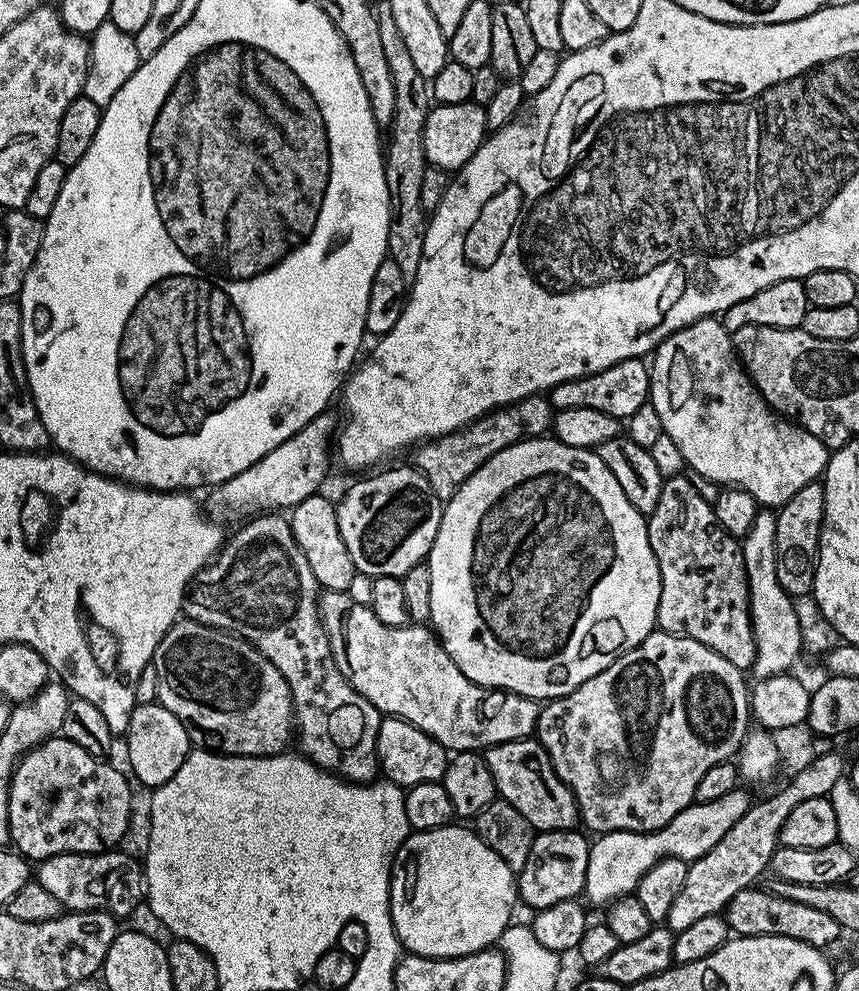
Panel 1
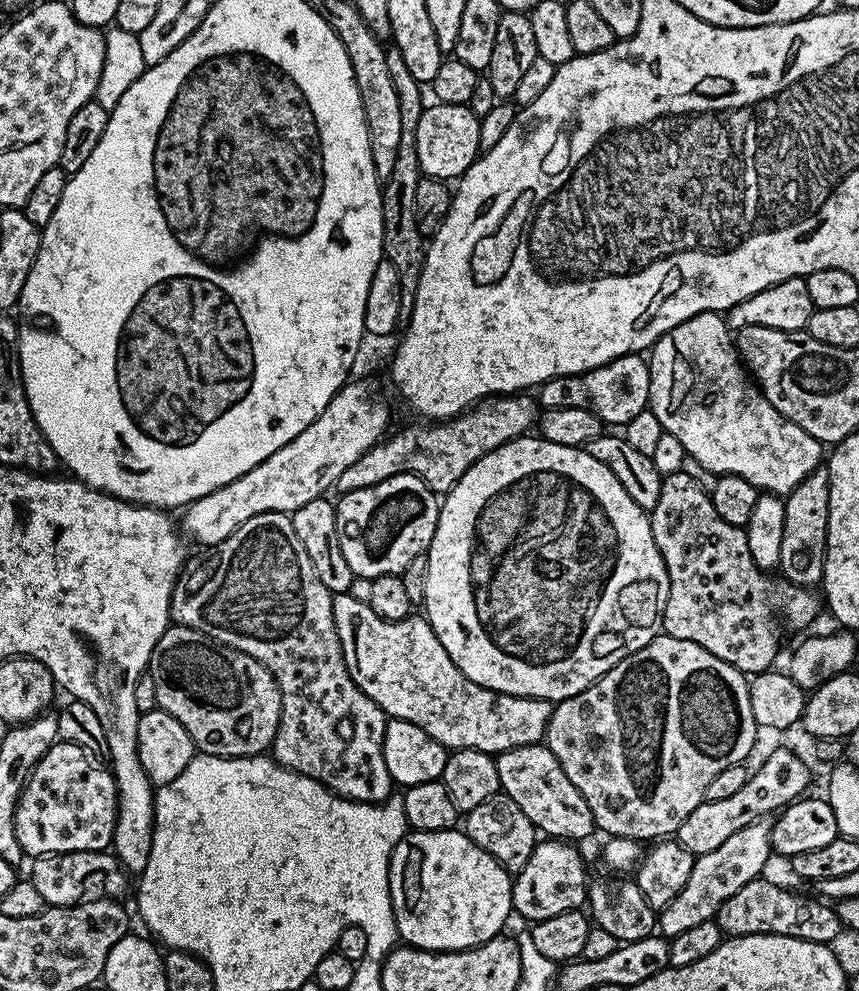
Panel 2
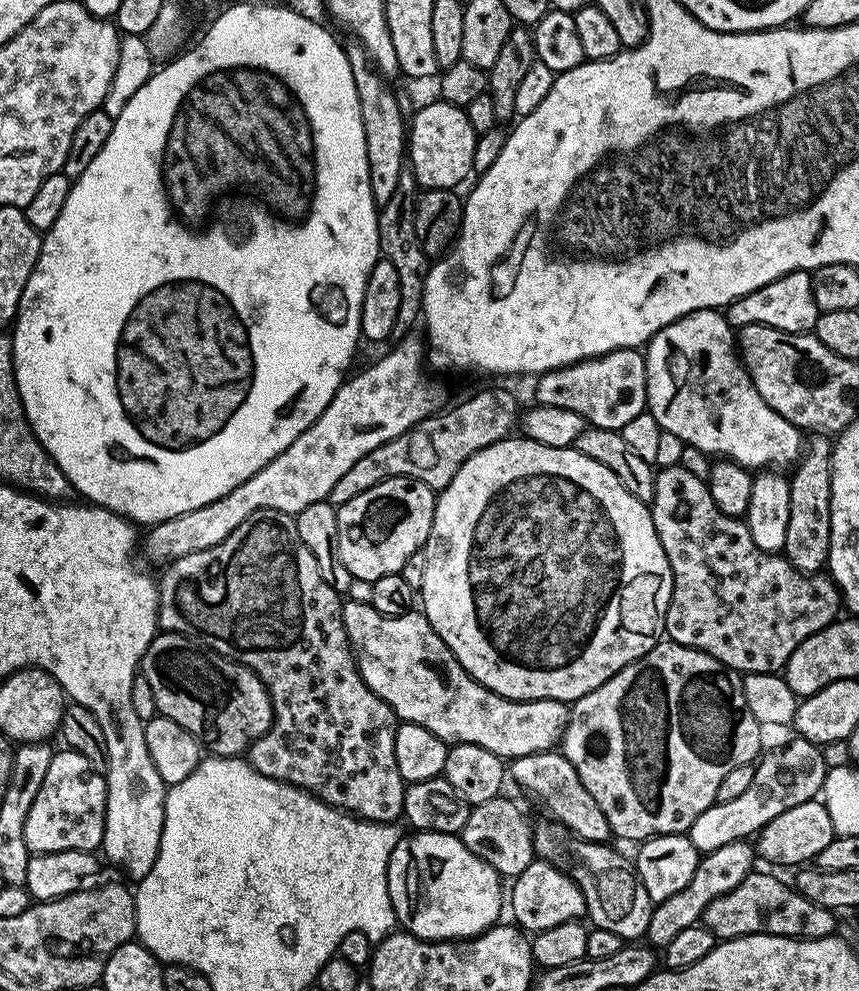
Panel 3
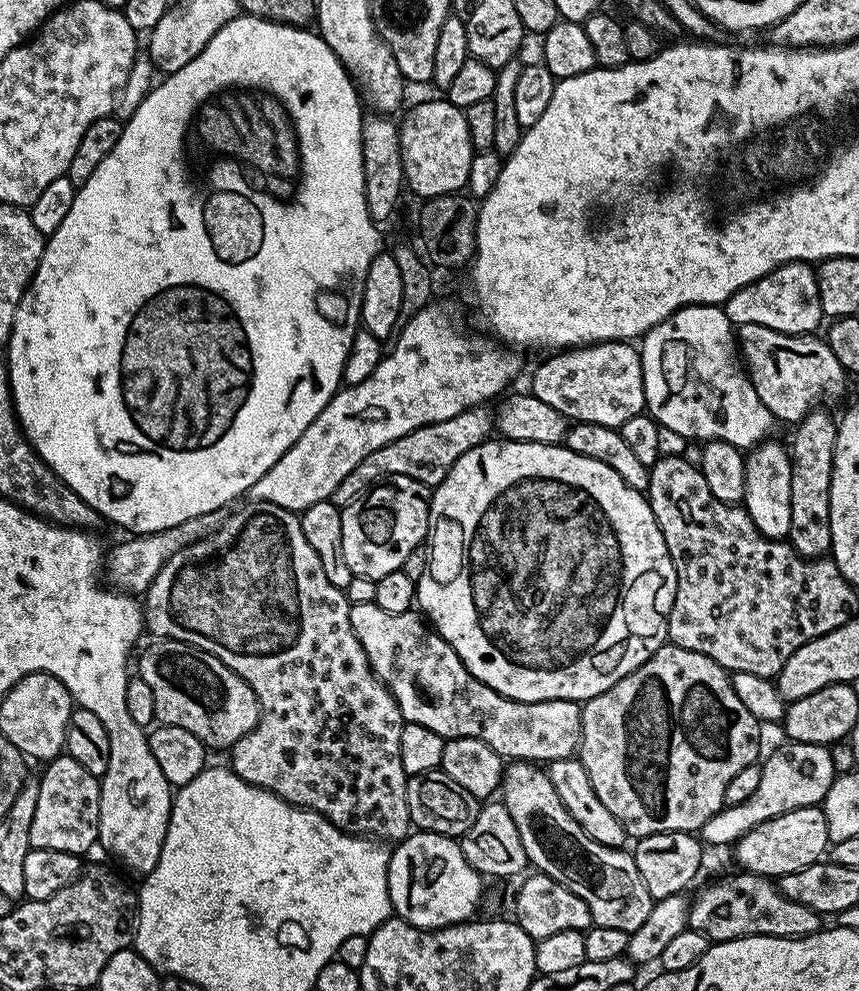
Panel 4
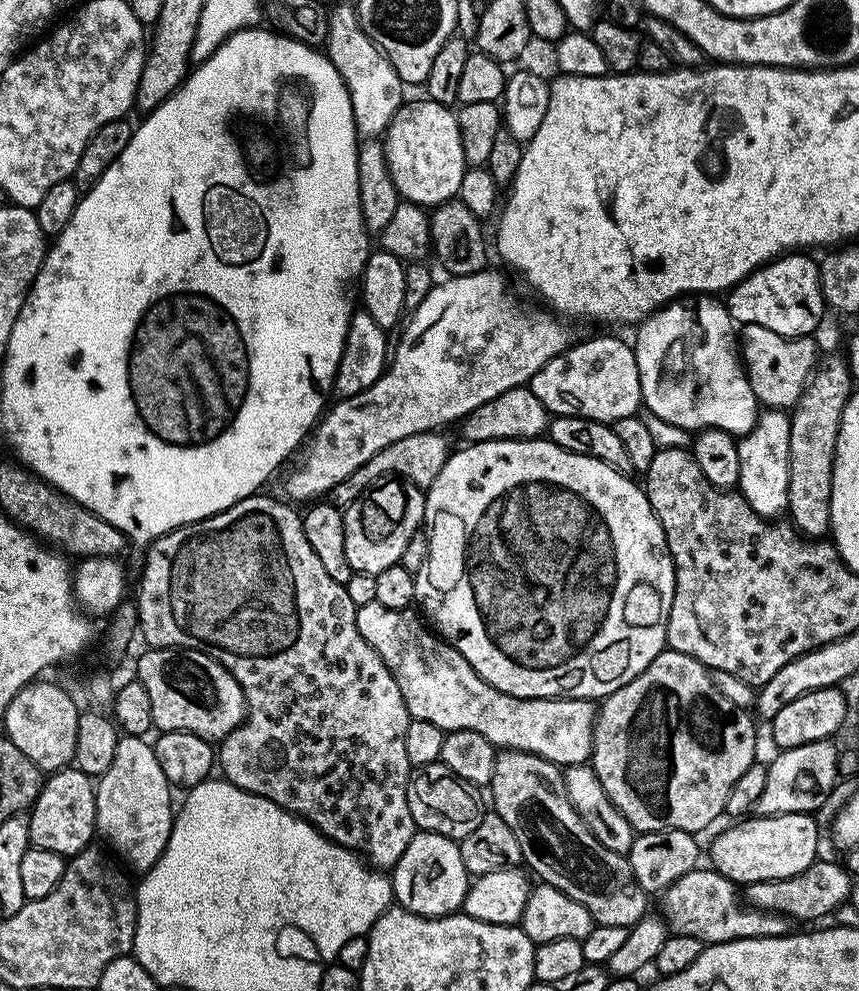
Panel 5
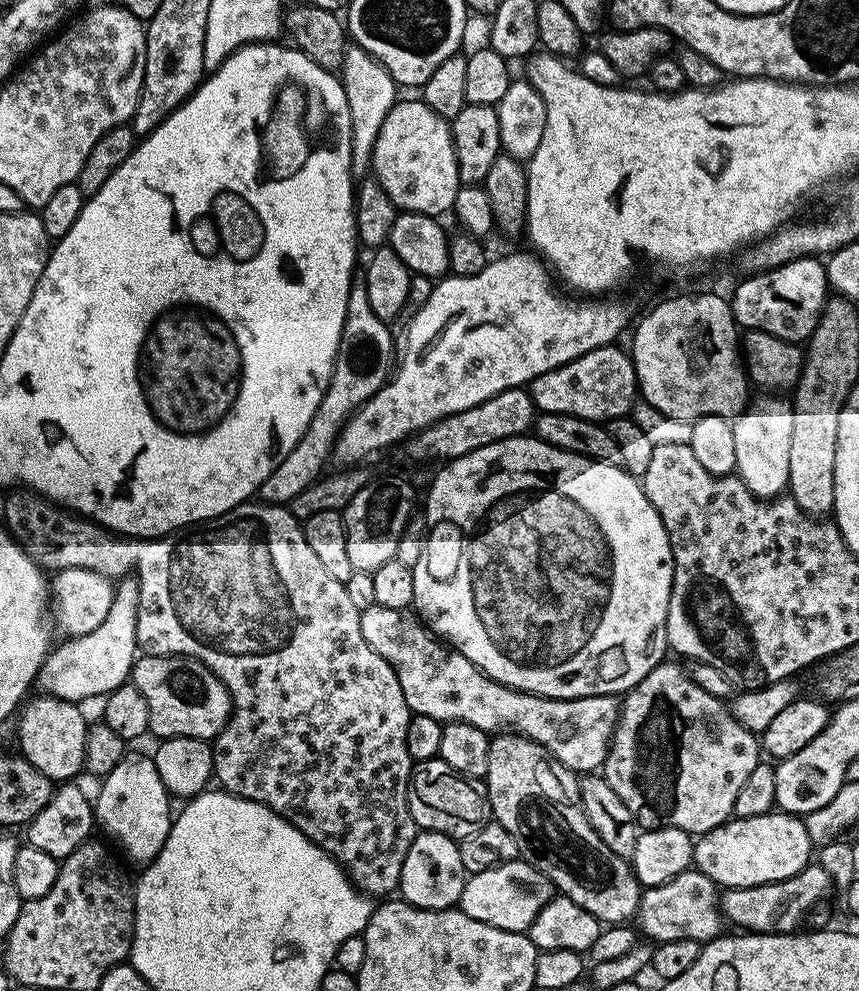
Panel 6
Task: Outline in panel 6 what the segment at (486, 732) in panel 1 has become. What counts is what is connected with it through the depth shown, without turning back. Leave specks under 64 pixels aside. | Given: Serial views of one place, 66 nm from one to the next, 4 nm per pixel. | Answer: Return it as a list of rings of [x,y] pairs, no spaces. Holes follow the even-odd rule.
[[[375,604],[361,611],[360,621],[362,622],[362,638],[366,638],[366,642],[370,642],[370,646],[374,650],[378,650],[378,654],[382,654],[382,658],[386,658],[386,662],[390,662],[390,666],[396,671],[396,677],[402,686],[402,694],[406,698],[406,706],[409,712],[417,716],[429,716],[441,722],[459,722],[469,724],[470,726],[478,726],[478,730],[489,734],[495,734],[505,730],[515,730],[521,736],[529,736],[534,742],[541,744],[547,752],[552,753],[554,759],[562,762],[562,766],[566,766],[571,772],[592,774],[597,770],[603,769],[604,759],[608,756],[608,746],[612,743],[612,737],[615,736],[618,727],[618,700],[616,696],[583,696],[582,698],[574,698],[573,700],[552,700],[548,696],[537,696],[535,692],[520,692],[517,688],[507,688],[505,684],[500,684],[497,680],[491,680],[481,668],[474,666],[474,662],[470,662],[463,654],[457,652],[455,648],[433,635],[411,611],[403,608],[390,610],[386,606],[378,606]]]

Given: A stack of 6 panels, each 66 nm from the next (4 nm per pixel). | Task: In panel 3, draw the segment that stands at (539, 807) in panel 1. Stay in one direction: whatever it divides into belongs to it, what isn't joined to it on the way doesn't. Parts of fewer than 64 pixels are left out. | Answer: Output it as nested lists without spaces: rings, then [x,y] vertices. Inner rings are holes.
[[[559,750],[526,754],[515,757],[510,764],[510,780],[521,784],[532,796],[540,799],[540,804],[545,808],[547,815],[553,821],[565,824],[579,840],[604,842],[612,836],[610,826],[606,822],[606,814],[598,810],[598,802],[590,798],[590,790],[582,786],[574,766],[564,757]]]

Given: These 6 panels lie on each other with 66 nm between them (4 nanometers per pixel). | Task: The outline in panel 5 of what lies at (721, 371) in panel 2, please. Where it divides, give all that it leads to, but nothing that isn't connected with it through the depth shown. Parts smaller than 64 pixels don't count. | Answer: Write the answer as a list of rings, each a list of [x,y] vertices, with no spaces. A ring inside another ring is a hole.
[[[708,294],[695,298],[681,298],[665,304],[646,320],[639,321],[635,329],[636,361],[640,375],[640,398],[643,407],[654,413],[662,422],[682,426],[686,431],[717,428],[726,430],[734,437],[747,436],[756,424],[758,401],[754,390],[750,390],[748,373],[738,351],[738,328],[727,307],[719,299]]]

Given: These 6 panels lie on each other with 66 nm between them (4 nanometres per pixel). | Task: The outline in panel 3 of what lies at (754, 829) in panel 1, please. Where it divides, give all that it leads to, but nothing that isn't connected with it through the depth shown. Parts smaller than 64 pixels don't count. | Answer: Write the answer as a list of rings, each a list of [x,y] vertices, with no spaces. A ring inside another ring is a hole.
[[[748,840],[730,842],[718,850],[701,855],[698,870],[694,870],[694,878],[690,878],[690,882],[686,882],[686,886],[678,890],[678,894],[653,907],[647,943],[657,950],[663,950],[670,942],[674,942],[675,936],[682,930],[700,924],[706,906],[710,906],[714,898],[734,890],[734,886],[741,884],[754,871],[752,860],[754,861],[754,848]]]

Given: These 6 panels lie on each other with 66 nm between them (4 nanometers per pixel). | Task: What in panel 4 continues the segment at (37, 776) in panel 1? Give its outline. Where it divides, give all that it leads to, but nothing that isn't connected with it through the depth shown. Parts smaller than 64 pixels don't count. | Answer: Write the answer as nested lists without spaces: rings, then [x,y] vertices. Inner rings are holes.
[[[61,754],[47,761],[44,773],[38,776],[38,806],[34,806],[34,822],[30,822],[30,846],[42,850],[62,850],[83,857],[99,841],[100,777],[90,774],[82,762]]]

